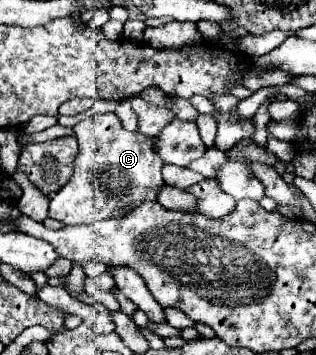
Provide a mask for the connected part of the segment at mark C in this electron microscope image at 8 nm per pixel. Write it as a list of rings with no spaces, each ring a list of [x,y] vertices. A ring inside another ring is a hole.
[[[96,114],[96,116],[90,116],[90,118],[82,120],[80,124],[74,126],[74,136],[78,138],[78,144],[80,144],[80,152],[78,152],[78,156],[76,156],[76,160],[74,160],[74,174],[72,174],[72,178],[68,180],[68,184],[50,200],[50,214],[48,214],[50,218],[54,218],[54,220],[58,220],[58,222],[62,222],[62,224],[92,224],[92,222],[110,220],[110,218],[116,218],[116,220],[118,220],[120,216],[126,216],[128,212],[132,212],[134,208],[138,208],[142,202],[156,200],[156,190],[164,184],[162,174],[160,174],[164,162],[162,162],[160,156],[154,152],[152,140],[150,140],[148,136],[144,136],[144,134],[140,134],[140,132],[126,132],[126,130],[122,128],[122,124],[120,124],[120,120],[118,120],[116,114]]]

